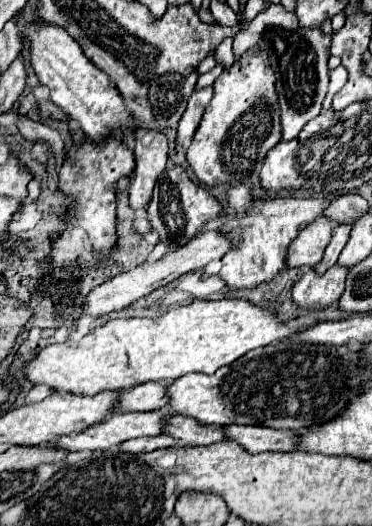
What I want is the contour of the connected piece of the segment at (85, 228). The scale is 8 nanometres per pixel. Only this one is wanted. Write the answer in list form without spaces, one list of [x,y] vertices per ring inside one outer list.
[[[70,135],[66,137],[68,159],[60,169],[58,189],[72,197],[72,205],[66,213],[66,227],[52,239],[50,263],[54,269],[70,269],[70,265],[82,265],[84,269],[98,269],[100,259],[114,251],[118,243],[116,235],[116,181],[122,177],[130,177],[134,173],[134,155],[132,151],[118,139],[110,137],[106,145],[74,145]]]

